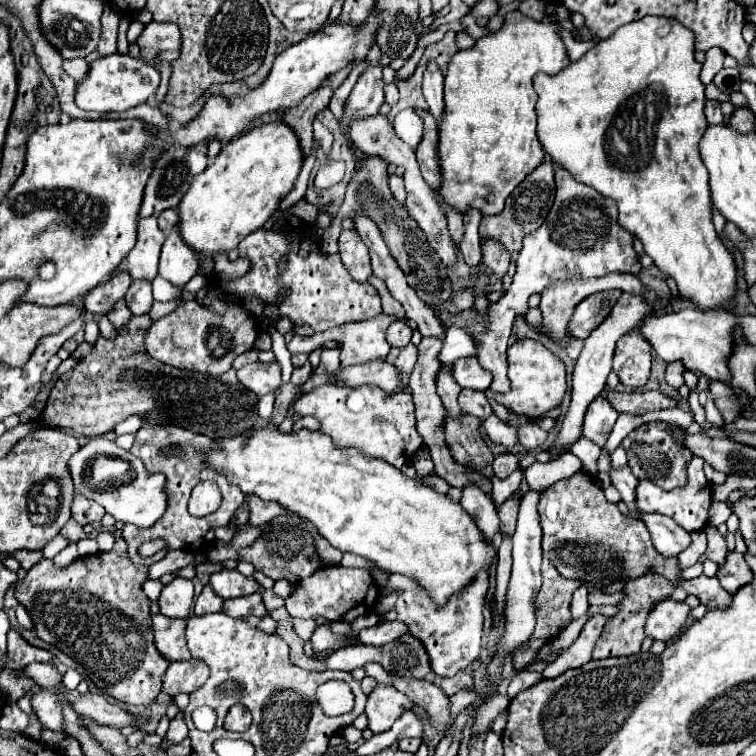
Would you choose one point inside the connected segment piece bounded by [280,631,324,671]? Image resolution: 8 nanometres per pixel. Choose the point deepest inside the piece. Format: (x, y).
(296, 645)

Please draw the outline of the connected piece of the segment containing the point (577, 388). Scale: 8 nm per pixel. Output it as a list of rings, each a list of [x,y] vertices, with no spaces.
[[[622,293],[620,299],[616,301],[616,305],[612,307],[610,315],[592,331],[592,335],[584,341],[584,349],[576,361],[576,369],[572,375],[572,403],[570,409],[562,421],[562,429],[558,433],[558,439],[554,443],[554,447],[550,449],[550,453],[560,451],[562,447],[566,447],[568,443],[574,443],[580,437],[582,431],[582,421],[584,421],[584,413],[588,409],[588,405],[598,397],[598,393],[602,391],[602,387],[606,385],[606,377],[612,371],[612,355],[614,355],[614,347],[616,341],[630,333],[646,315],[650,315],[654,311],[654,307],[646,301],[644,295],[636,295],[636,293]]]

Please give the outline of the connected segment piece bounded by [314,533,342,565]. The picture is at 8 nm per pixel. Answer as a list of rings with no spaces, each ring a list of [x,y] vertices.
[[[318,533],[314,535],[316,537],[316,547],[318,547],[318,553],[322,555],[322,561],[326,561],[328,565],[338,565],[340,559],[342,559],[342,551],[340,549],[334,549],[324,537],[320,537]]]

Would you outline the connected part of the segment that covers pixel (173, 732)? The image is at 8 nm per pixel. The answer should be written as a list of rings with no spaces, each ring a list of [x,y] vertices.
[[[180,711],[178,717],[174,717],[174,719],[170,721],[170,729],[168,729],[168,733],[166,733],[166,741],[162,743],[162,747],[176,745],[176,743],[180,743],[180,741],[186,739],[186,737],[188,737],[188,727],[186,727],[186,723],[184,723],[184,713]]]

